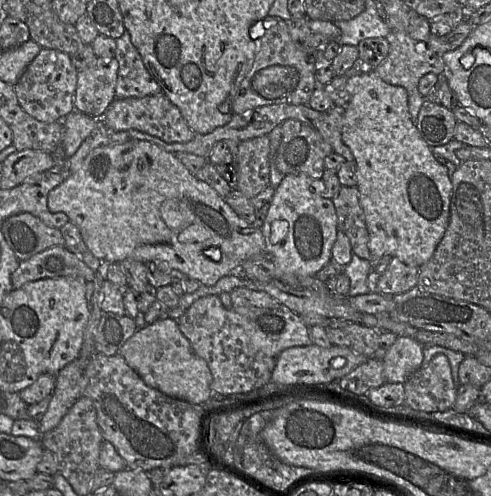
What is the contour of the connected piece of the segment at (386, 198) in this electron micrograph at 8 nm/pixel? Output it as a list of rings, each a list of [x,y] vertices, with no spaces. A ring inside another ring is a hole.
[[[355,69],[348,79],[349,100],[345,106],[342,140],[354,157],[356,187],[369,234],[371,260],[390,255],[419,268],[432,257],[447,228],[452,183],[448,169],[436,160],[411,119],[405,88],[386,83],[372,69]]]

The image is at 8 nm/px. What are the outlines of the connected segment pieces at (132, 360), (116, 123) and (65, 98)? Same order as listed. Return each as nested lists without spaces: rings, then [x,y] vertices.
[[[158,319],[152,324],[139,327],[120,348],[119,354],[147,386],[169,397],[203,405],[213,394],[213,377],[207,362],[194,352],[174,319]]]
[[[165,93],[141,98],[116,98],[108,107],[102,119],[98,120],[102,120],[115,131],[137,130],[155,136],[167,143],[189,142],[197,134],[189,127],[180,109],[170,101]]]
[[[42,47],[14,86],[18,102],[24,111],[41,122],[62,121],[62,118],[75,110],[78,72],[69,54]]]

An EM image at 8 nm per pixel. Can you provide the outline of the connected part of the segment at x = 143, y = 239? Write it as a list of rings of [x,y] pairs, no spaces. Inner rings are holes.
[[[131,139],[121,144],[93,149],[86,156],[78,170],[68,172],[65,180],[49,192],[47,204],[50,212],[63,212],[69,217],[70,221],[80,230],[82,238],[89,250],[104,264],[120,263],[125,259],[133,259],[142,263],[163,260],[168,262],[174,270],[180,271],[189,278],[199,281],[202,285],[212,286],[216,284],[220,278],[229,274],[241,275],[239,274],[239,269],[246,259],[255,254],[267,253],[261,228],[254,226],[237,215],[216,190],[192,174],[180,160],[178,160],[175,154],[146,140]]]

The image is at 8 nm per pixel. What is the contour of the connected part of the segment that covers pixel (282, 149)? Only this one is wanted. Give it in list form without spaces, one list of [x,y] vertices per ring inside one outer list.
[[[285,120],[281,127],[281,142],[273,158],[277,169],[285,175],[303,173],[322,178],[324,159],[333,151],[331,145],[315,128],[299,120]]]

